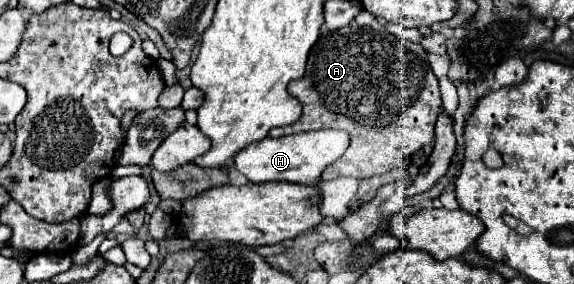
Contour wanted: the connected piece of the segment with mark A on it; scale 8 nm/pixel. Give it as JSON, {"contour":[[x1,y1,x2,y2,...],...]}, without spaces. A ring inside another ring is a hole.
{"contour":[[353,22,341,30,321,34,309,52,305,76,289,82,289,92,303,104,303,116,291,126,273,128,269,136,287,136,323,128,339,128,351,136,345,156,323,172,323,180,335,180,339,176,363,180,377,174,389,174,397,168,407,170,411,166,411,156,435,140,435,120,441,110,441,98,427,52,421,44,413,44,383,30,361,28]]}

